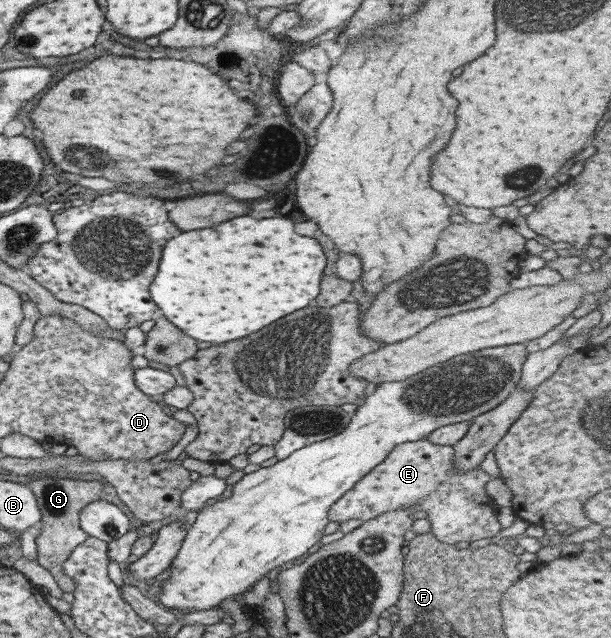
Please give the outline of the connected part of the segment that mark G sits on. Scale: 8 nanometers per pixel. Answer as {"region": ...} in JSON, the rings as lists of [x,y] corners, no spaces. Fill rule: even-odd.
{"region":[[[42,473],[29,478],[30,482],[27,486],[34,494],[41,515],[39,523],[42,523],[40,533],[35,537],[37,551],[35,561],[54,578],[62,592],[71,592],[74,589],[74,582],[61,572],[61,563],[67,558],[71,549],[89,536],[80,529],[78,514],[87,503],[103,499],[102,483],[80,479],[59,479],[55,474]]]}

